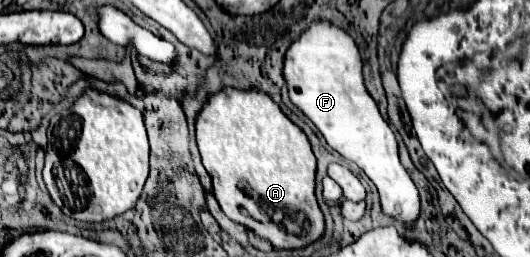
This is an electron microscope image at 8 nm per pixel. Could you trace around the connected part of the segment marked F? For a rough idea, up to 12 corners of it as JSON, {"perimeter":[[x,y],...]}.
{"perimeter":[[314,20],[286,50],[290,102],[376,184],[420,214],[352,36]]}

